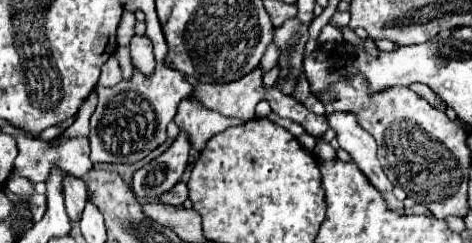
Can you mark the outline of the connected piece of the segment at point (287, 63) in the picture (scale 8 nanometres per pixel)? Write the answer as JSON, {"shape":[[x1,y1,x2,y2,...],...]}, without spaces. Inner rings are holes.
{"shape":[[288,19,282,27,274,31,274,41,282,51,282,57,278,61,282,65,282,71,278,77,278,89,290,95,298,77,298,71,302,67,302,53,308,41,308,27,296,19]]}

